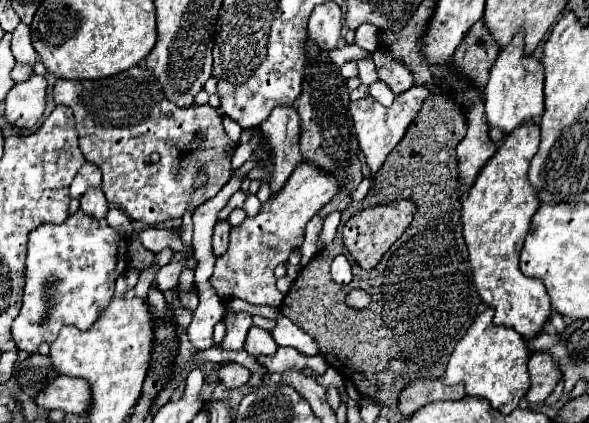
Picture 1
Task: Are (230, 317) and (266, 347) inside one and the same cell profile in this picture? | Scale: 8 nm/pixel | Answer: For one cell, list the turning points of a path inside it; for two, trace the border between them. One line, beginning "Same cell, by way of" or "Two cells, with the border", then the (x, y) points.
Two cells, with the border (244, 349), (248, 331), (251, 329), (251, 326), (254, 326)

